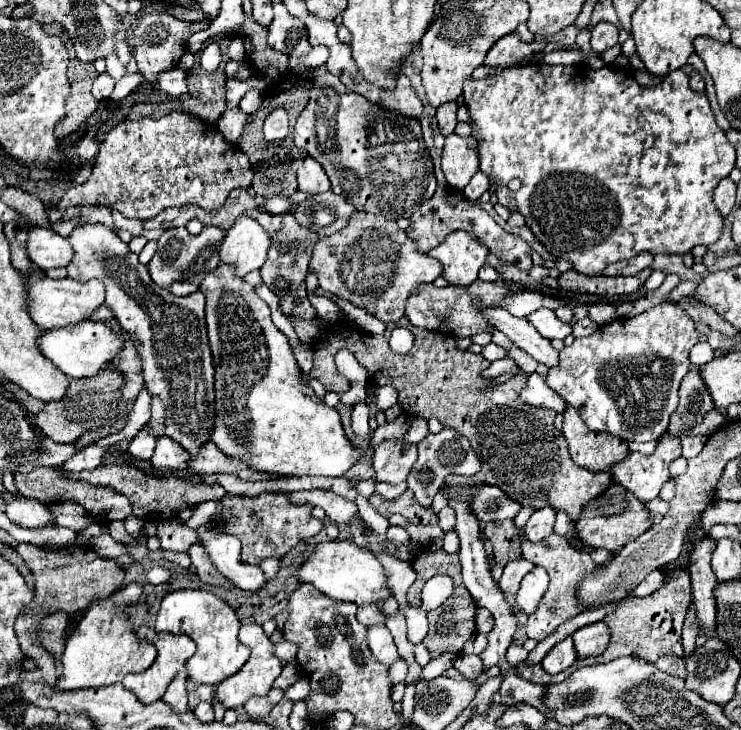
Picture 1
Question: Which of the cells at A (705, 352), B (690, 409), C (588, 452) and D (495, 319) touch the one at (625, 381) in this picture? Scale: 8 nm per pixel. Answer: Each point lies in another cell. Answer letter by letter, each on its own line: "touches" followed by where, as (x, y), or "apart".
A: touches (690, 350)
B: touches (677, 399)
C: touches (593, 429)
D: touches (559, 361)

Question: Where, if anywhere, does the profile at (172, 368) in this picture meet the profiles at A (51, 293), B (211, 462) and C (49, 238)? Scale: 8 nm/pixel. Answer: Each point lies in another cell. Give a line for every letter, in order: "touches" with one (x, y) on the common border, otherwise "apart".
A: touches (91, 279)
B: touches (202, 448)
C: touches (72, 249)

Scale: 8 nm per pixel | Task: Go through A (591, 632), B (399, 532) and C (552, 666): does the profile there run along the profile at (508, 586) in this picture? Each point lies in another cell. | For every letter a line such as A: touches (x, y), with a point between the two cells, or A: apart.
A: apart
B: apart
C: apart

